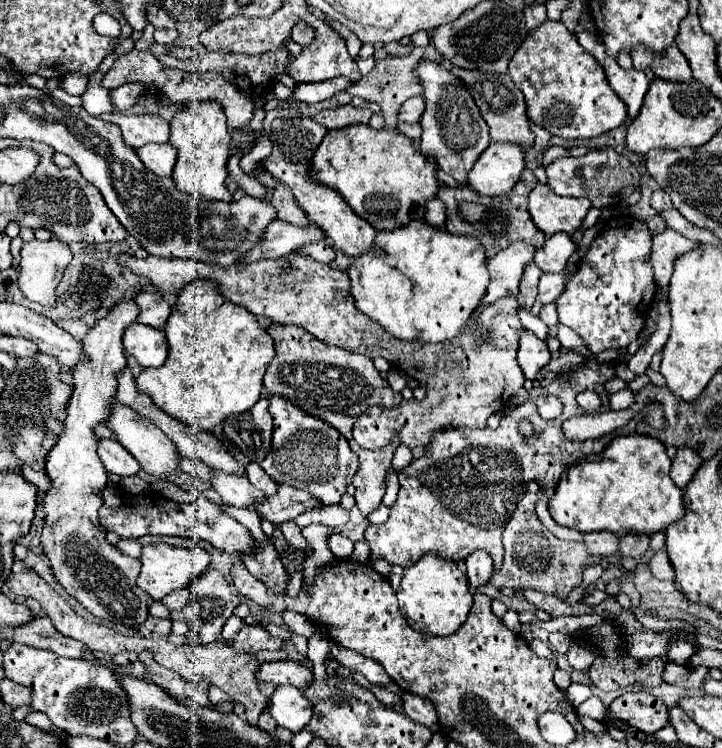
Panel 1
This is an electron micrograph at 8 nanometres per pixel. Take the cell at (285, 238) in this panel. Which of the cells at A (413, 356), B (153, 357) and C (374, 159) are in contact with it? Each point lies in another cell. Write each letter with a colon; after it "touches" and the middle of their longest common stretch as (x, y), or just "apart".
A: touches (267, 259)
B: apart
C: apart

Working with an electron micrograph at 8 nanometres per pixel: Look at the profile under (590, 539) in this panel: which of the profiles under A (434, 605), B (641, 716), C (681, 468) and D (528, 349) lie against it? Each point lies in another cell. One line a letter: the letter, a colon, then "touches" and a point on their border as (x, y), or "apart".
A: apart
B: apart
C: apart
D: apart

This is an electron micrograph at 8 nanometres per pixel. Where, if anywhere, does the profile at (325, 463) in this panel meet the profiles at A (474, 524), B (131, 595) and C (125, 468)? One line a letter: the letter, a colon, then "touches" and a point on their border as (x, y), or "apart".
A: apart
B: apart
C: apart

